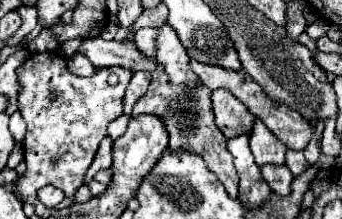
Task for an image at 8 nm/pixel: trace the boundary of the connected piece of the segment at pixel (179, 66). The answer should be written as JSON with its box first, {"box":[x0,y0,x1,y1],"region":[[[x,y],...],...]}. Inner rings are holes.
{"box":[156,24,198,84],"region":[[[164,24],[156,38],[158,44],[158,62],[164,66],[170,84],[198,84],[198,76],[190,68],[190,56],[178,40],[178,34],[170,24]]]}

